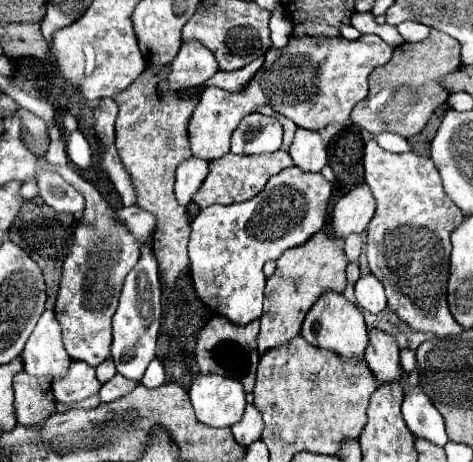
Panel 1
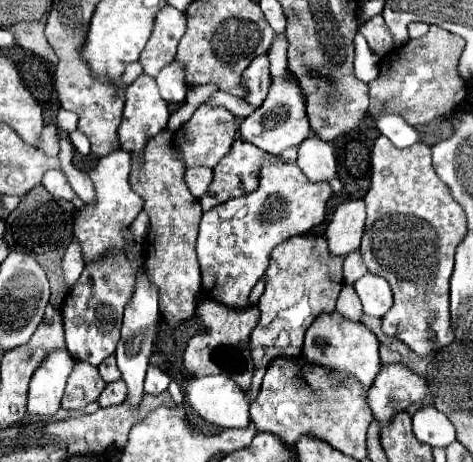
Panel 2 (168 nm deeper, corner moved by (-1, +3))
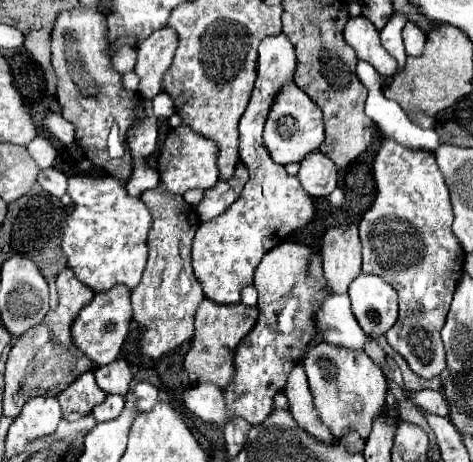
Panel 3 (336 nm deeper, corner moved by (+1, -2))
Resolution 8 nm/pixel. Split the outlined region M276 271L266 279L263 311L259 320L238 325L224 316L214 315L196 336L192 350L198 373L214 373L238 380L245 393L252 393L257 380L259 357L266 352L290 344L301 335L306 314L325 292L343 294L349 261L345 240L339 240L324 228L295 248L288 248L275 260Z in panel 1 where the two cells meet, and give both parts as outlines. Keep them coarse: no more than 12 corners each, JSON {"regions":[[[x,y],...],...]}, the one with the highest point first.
{"regions":[[[324,228],[275,260],[257,350],[290,344],[325,292],[343,294],[345,240]],[[214,315],[192,350],[198,373],[242,383],[252,393],[259,320]]]}

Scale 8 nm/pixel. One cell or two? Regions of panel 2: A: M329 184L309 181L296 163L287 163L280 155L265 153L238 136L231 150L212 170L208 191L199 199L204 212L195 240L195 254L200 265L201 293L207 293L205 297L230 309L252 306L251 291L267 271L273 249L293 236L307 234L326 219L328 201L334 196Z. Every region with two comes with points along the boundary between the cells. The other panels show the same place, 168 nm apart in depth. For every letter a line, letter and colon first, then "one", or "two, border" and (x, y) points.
A: two, border (285, 162), (265, 162), (260, 167), (258, 186), (254, 190), (229, 198), (204, 211)

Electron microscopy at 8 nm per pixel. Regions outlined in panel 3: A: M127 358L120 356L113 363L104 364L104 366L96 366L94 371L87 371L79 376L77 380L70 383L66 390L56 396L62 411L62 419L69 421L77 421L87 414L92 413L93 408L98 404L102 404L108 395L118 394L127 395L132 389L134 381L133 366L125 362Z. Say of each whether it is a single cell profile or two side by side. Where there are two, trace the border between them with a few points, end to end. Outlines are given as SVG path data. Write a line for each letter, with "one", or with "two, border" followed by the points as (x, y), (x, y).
A: two, border (94, 371), (93, 375), (96, 383), (108, 394)

